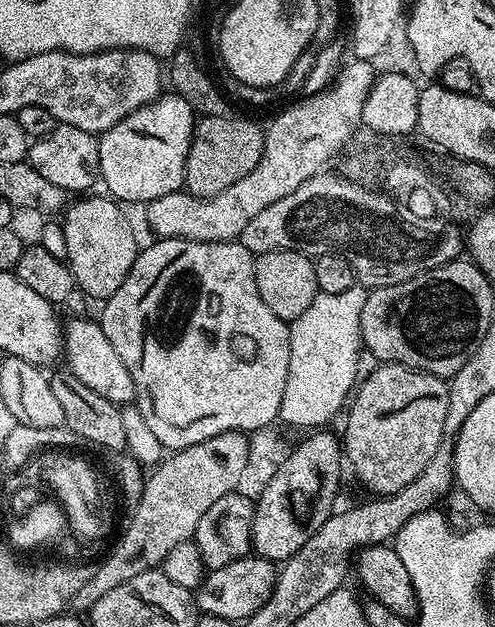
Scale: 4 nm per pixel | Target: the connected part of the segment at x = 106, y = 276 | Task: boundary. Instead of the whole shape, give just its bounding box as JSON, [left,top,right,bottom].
[62,194,138,301]

